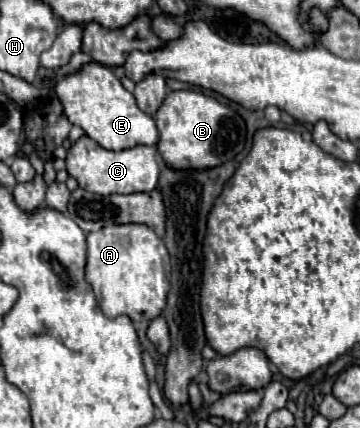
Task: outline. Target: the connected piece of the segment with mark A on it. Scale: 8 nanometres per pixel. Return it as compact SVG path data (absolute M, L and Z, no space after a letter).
M112 225L94 233L86 235L87 261L86 281L92 285L94 295L100 303L100 309L106 317L138 317L144 321L156 319L162 309L166 307L166 295L170 289L166 267L164 267L164 253L162 253L162 239L156 237L152 229L146 229L146 225Z

